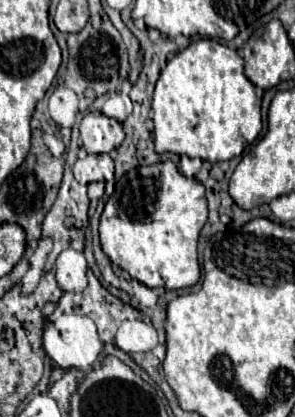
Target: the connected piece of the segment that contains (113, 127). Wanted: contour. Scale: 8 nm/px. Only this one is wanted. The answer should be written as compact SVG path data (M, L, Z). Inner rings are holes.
M86 114L80 124L80 138L88 154L104 154L118 148L124 140L122 124L104 114Z

